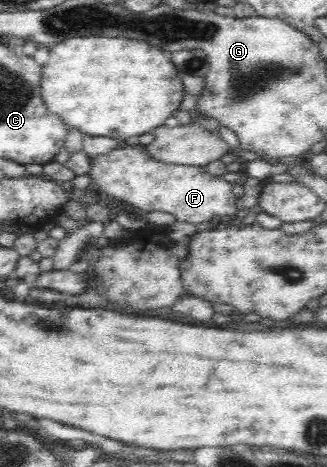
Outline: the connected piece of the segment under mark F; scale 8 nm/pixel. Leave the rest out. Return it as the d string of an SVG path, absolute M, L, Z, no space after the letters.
M141 145L125 149L119 147L107 155L92 157L91 163L93 166L89 175L97 183L97 187L107 195L137 207L139 211L171 213L176 221L199 225L222 215L235 218L238 210L235 208L238 197L231 192L234 184L211 176L205 166L173 165L155 161Z

